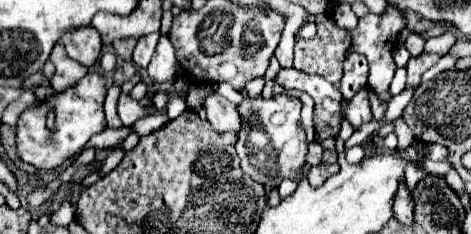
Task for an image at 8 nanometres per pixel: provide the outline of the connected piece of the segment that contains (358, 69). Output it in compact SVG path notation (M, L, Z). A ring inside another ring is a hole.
M349 54L343 64L343 78L339 84L341 94L349 100L351 96L355 96L355 90L359 90L359 86L365 84L367 84L367 60L359 54Z

